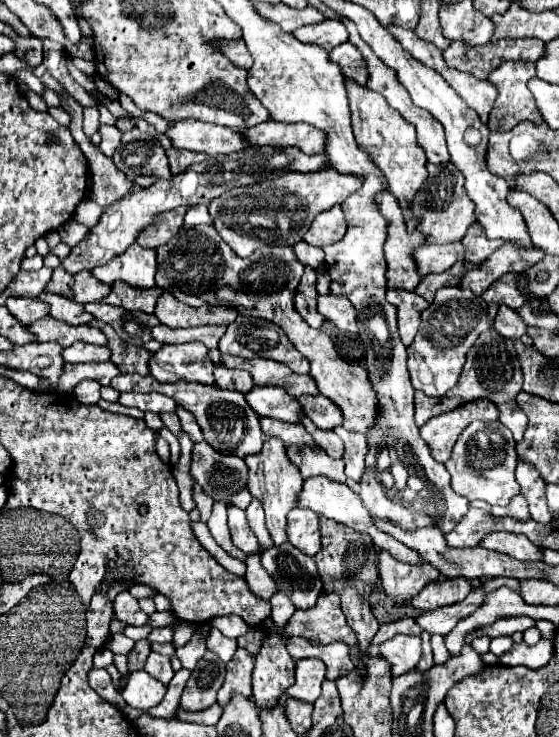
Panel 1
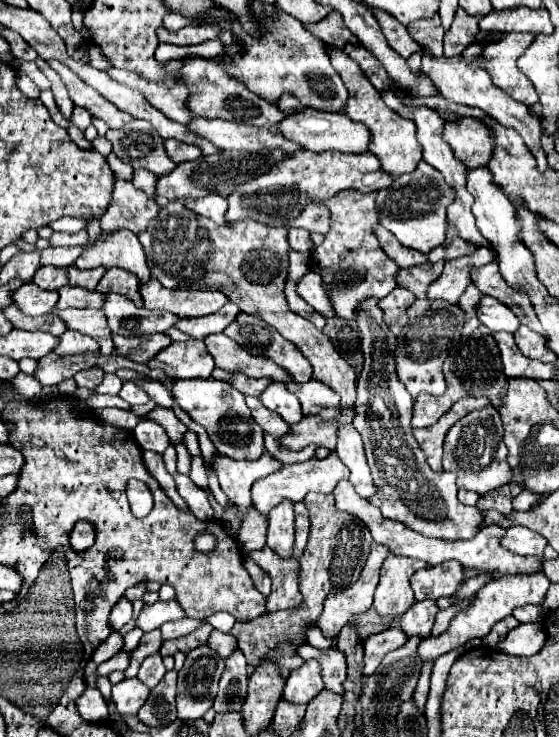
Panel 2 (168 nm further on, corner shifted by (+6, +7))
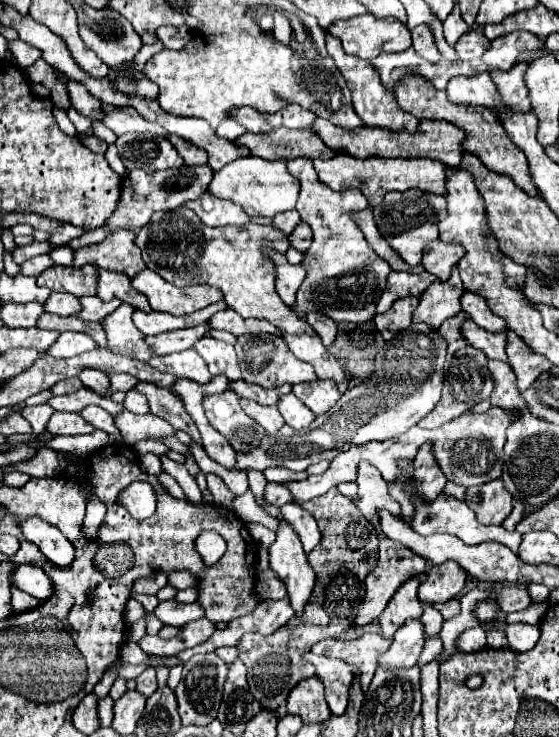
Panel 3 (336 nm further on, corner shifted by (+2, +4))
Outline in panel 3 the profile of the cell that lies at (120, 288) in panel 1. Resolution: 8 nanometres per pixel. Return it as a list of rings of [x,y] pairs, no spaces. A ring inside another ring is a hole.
[[[98,271],[98,297],[102,301],[110,301],[112,297],[140,309],[140,311],[150,311],[148,299],[140,295],[132,285],[130,277],[124,273],[112,273],[112,271]]]

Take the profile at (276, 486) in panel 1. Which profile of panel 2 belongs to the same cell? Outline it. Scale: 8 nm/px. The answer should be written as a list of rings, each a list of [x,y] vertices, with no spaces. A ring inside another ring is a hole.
[[[284,500],[268,514],[268,542],[266,546],[272,548],[278,556],[288,558],[294,554],[294,510],[292,502]]]

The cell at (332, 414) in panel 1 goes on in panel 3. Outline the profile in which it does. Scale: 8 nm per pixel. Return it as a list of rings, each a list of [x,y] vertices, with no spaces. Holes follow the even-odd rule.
[[[322,379],[310,381],[310,383],[298,383],[292,387],[292,393],[316,415],[324,415],[340,399],[340,391],[336,383],[322,381]]]

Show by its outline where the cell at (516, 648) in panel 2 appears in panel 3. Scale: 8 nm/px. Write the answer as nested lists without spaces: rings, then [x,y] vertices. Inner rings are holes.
[[[516,625],[516,627],[506,629],[506,637],[508,637],[508,643],[510,643],[512,651],[526,653],[526,651],[536,647],[536,643],[540,639],[540,631],[538,631],[538,627]]]

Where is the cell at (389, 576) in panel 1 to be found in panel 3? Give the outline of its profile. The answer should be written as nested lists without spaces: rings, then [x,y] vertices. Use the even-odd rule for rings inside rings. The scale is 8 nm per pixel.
[[[420,575],[410,577],[396,589],[392,599],[388,601],[386,609],[380,615],[380,627],[384,637],[392,637],[404,625],[406,619],[422,615],[422,605],[416,595],[418,585],[420,585]]]

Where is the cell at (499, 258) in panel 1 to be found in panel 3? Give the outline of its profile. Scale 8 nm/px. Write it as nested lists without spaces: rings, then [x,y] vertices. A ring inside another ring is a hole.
[[[454,265],[448,281],[436,281],[432,283],[432,287],[428,287],[428,291],[420,299],[420,305],[414,311],[412,321],[414,323],[424,321],[432,327],[440,327],[446,319],[462,311],[462,303],[460,303],[462,295],[464,295],[464,287],[460,283],[458,267]]]

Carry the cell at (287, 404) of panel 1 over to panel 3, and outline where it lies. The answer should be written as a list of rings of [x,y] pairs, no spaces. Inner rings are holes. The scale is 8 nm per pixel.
[[[294,393],[280,395],[276,407],[282,413],[286,425],[294,429],[304,429],[316,419],[316,415],[312,415],[312,411],[308,411],[308,407],[304,407],[304,403],[300,403],[300,399]]]

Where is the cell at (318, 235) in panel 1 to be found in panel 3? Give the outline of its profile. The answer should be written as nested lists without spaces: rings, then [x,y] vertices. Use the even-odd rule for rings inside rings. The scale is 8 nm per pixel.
[[[298,211],[280,213],[276,219],[272,219],[272,225],[276,225],[278,229],[282,229],[286,235],[290,235],[298,223],[300,223],[300,215],[298,215]]]

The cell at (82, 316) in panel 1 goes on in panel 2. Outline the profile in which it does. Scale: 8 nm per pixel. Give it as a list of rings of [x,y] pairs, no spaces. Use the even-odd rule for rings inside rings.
[[[60,288],[60,300],[56,304],[58,310],[64,308],[102,308],[106,296],[100,292],[88,292],[84,288]]]

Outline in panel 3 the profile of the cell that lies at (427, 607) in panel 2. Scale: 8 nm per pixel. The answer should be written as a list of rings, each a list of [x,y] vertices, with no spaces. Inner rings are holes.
[[[408,619],[394,635],[390,649],[380,657],[384,667],[412,667],[418,663],[418,657],[424,647],[424,625],[420,619]]]

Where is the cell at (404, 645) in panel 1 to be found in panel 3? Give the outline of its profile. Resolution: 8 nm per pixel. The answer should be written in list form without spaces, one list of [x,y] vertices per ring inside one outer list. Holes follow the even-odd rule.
[[[364,633],[352,641],[324,639],[312,647],[312,653],[336,657],[336,659],[342,659],[346,663],[360,667],[360,685],[366,691],[378,667],[378,657],[386,653],[388,647],[390,647],[390,639],[384,639],[378,633]]]

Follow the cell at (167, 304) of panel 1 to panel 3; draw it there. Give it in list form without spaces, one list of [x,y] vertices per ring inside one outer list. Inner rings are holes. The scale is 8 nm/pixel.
[[[150,269],[136,275],[132,287],[148,297],[152,311],[164,311],[170,315],[188,315],[224,299],[222,291],[216,287],[176,287]]]

